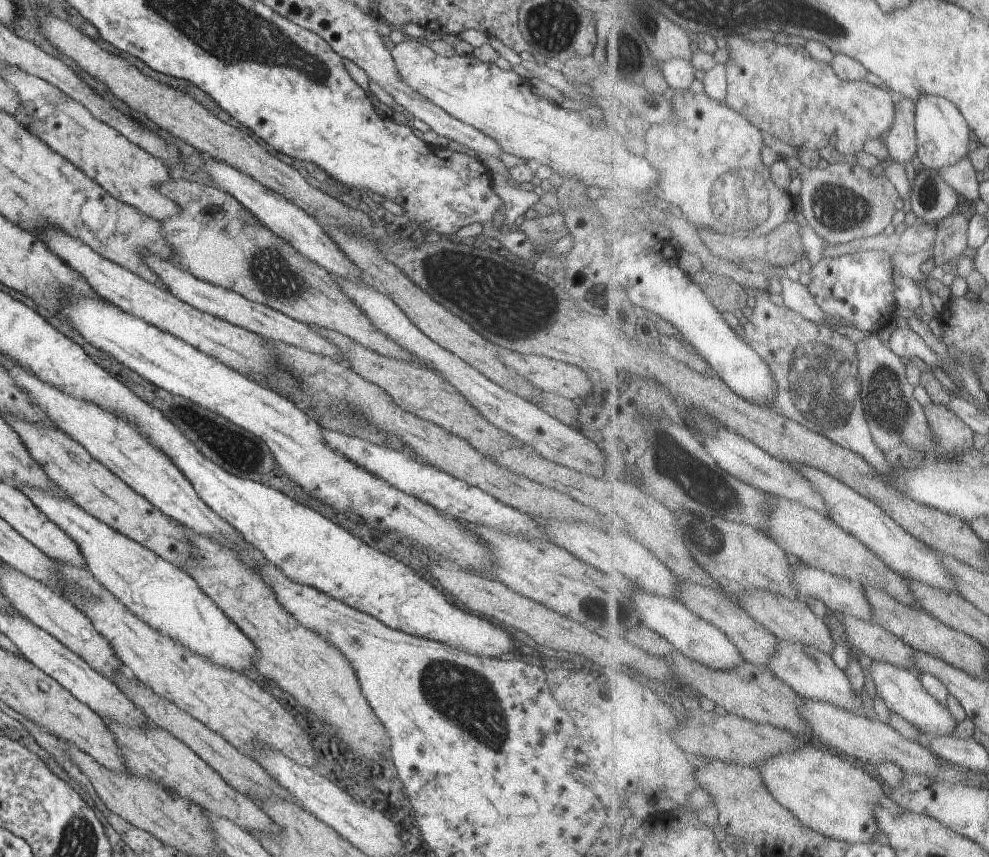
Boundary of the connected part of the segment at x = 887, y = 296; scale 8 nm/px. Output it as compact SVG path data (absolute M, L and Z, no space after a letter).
M860 250L854 254L842 254L842 256L824 256L814 268L807 268L812 277L810 290L818 299L820 306L831 317L842 316L846 322L850 322L853 328L866 330L866 332L882 332L886 326L894 321L901 321L894 310L898 310L897 282L894 280L894 272L897 270L892 253L887 250Z

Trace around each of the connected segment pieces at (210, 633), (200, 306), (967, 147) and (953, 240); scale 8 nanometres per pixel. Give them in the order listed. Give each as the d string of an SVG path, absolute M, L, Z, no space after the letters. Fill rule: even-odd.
M22 486L20 490L76 542L92 576L114 598L118 598L118 602L126 610L130 610L150 628L158 630L162 636L180 642L186 650L192 650L194 654L200 654L202 658L208 658L218 666L251 677L256 674L256 646L229 616L203 593L191 575L174 566L172 562L160 558L158 554L150 552L138 542L106 526L72 500L36 490L32 486Z
M142 250L142 256L144 256L144 262L150 266L150 270L152 270L163 283L163 288L166 288L176 298L183 300L190 304L190 306L202 312L217 316L222 320L226 320L230 322L230 324L246 329L264 339L285 342L286 344L294 345L296 348L309 350L323 358L330 357L336 361L336 363L343 363L343 355L338 346L332 344L328 338L324 338L324 336L312 330L308 324L298 322L265 304L246 300L246 298L231 290L226 290L225 288L200 280L192 276L186 269L180 270L180 267L174 266L174 264L168 262L168 260L162 260L160 256L156 256L156 254L148 252L148 250Z
M926 94L920 98L917 110L919 130L919 158L930 168L942 169L962 162L972 152L972 129L969 119L954 100L946 96Z
M954 213L940 220L938 226L940 234L933 251L932 261L940 267L948 262L954 264L971 246L971 218Z

